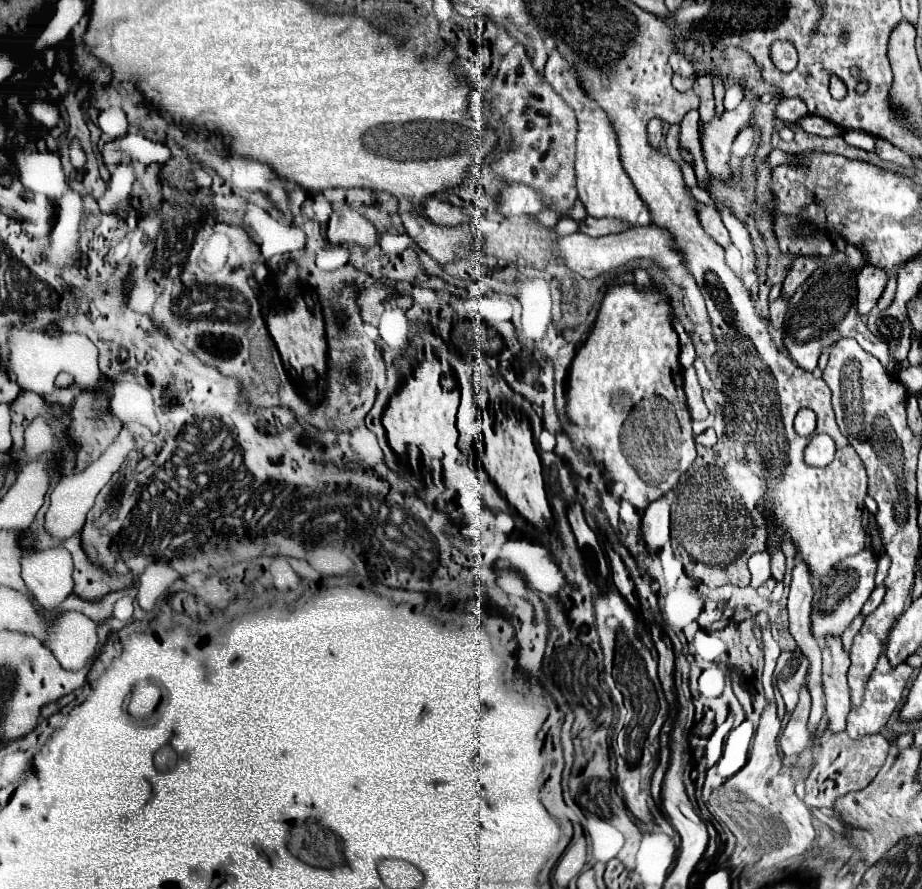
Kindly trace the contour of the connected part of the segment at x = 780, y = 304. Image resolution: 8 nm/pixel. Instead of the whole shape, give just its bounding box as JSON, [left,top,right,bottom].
[769,299,787,325]

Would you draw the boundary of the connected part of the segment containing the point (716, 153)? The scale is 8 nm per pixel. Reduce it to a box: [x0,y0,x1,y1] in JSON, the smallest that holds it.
[699,99,751,179]

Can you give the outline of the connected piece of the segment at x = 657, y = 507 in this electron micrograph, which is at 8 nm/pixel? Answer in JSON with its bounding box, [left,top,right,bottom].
[641,499,669,553]

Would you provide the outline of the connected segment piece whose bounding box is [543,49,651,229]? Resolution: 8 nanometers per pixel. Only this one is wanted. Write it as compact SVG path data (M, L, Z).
M553 49L549 53L549 59L547 59L547 65L545 65L545 71L543 71L547 83L551 83L553 91L575 111L577 115L577 121L579 121L579 133L577 133L577 161L575 161L575 175L577 175L577 197L581 199L585 211L589 217L611 217L611 219L617 219L621 223L627 225L627 229L643 229L643 227L649 227L651 225L651 217L649 217L649 211L647 207L643 207L639 195L635 195L635 189L631 185L631 181L627 179L621 163L619 163L619 149L617 149L617 143L615 143L615 131L611 127L611 121L607 119L607 115L603 115L603 109L601 107L595 107L591 103L591 99L587 99L587 95L583 95L581 87L575 83L575 75L571 75L571 69L567 67L567 61Z

